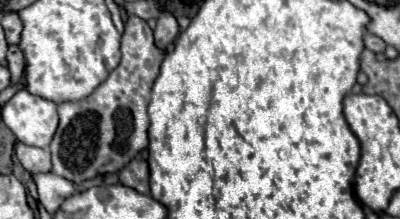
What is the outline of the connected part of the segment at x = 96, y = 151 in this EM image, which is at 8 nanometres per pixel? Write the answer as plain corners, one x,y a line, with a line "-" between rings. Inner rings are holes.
128,16
126,30
122,34
122,60
118,68
112,70
88,98
58,104
60,124
50,142
54,174
80,184
98,174
120,172
128,160
148,146
150,122
146,110
162,60
164,52
156,48
152,28
142,18

